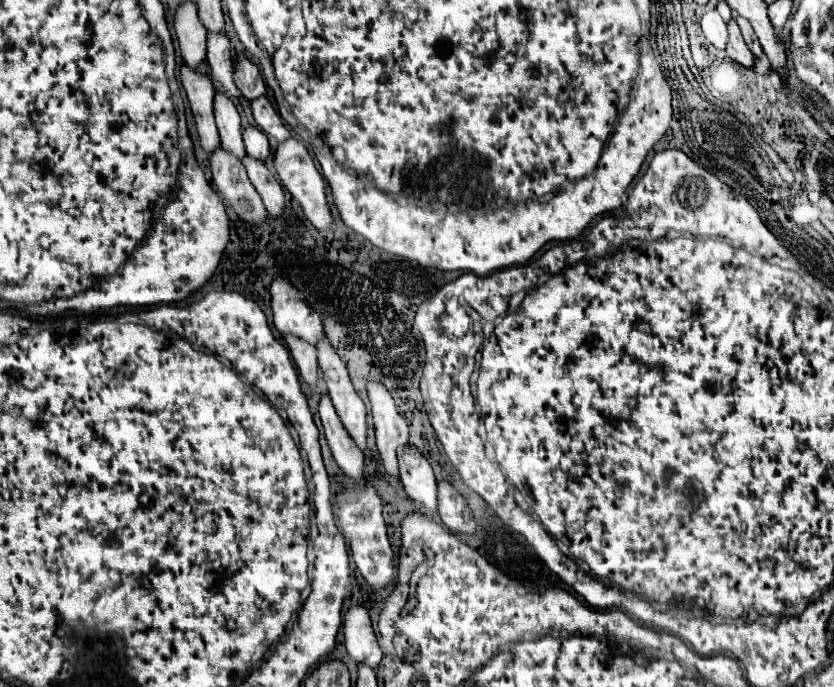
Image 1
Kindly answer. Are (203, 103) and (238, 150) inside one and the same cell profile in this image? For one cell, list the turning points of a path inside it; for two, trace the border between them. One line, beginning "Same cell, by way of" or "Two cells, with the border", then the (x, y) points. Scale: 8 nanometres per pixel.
Two cells, with the border (217, 89), (214, 96), (214, 116), (217, 124), (217, 129), (220, 135), (220, 144)

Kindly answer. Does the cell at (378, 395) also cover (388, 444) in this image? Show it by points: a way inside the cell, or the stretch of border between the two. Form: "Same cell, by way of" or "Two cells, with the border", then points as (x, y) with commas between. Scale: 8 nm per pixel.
Same cell, by way of (388, 420)

